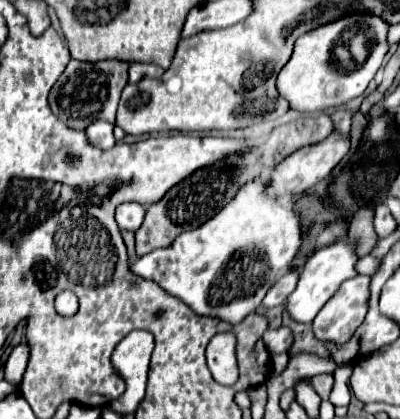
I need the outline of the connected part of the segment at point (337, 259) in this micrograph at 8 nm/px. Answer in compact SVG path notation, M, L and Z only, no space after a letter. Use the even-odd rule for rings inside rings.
M340 239L338 243L332 243L328 247L318 249L306 261L306 265L304 265L304 269L300 273L296 289L286 299L286 311L288 311L290 319L296 321L296 323L312 323L314 317L318 315L318 311L326 305L326 301L338 291L340 283L356 275L356 271L354 271L356 261L358 261L358 255L354 251L354 245L346 243L344 239Z

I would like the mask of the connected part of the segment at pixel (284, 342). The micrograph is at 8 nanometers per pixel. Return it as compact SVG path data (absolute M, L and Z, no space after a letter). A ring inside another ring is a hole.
M280 327L280 329L274 329L274 331L266 331L262 339L264 339L266 347L272 353L284 353L284 351L288 351L288 347L292 343L290 329L286 329L286 327Z

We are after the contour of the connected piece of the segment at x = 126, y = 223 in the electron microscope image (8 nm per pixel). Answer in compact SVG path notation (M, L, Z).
M120 203L116 207L116 223L120 229L136 231L144 221L144 207L140 203Z

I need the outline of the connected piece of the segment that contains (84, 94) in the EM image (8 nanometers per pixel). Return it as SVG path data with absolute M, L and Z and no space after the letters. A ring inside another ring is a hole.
M72 59L64 73L58 77L54 87L50 89L48 103L52 113L66 123L70 129L86 129L92 121L108 121L114 123L116 107L120 93L128 81L128 63L124 61L98 61L98 63L84 63Z

